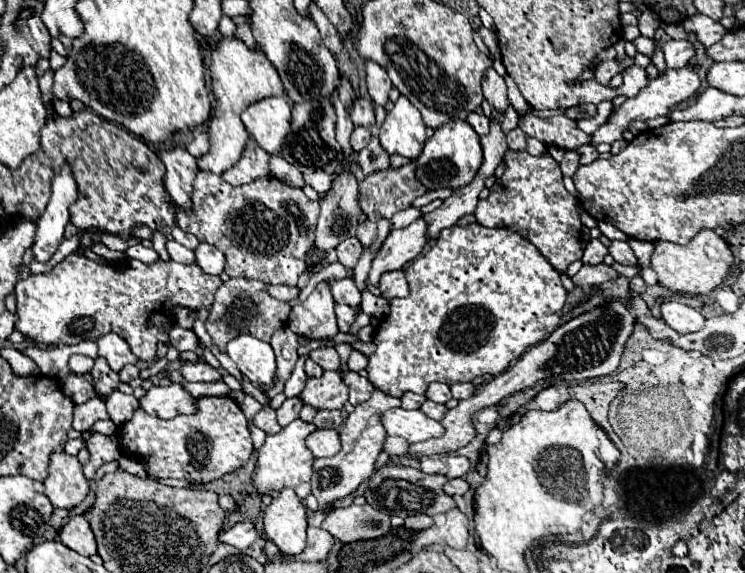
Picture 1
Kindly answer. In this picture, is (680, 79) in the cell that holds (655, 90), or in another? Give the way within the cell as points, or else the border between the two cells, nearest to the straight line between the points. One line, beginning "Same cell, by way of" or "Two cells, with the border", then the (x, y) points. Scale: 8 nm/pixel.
Same cell, by way of (663, 89)

